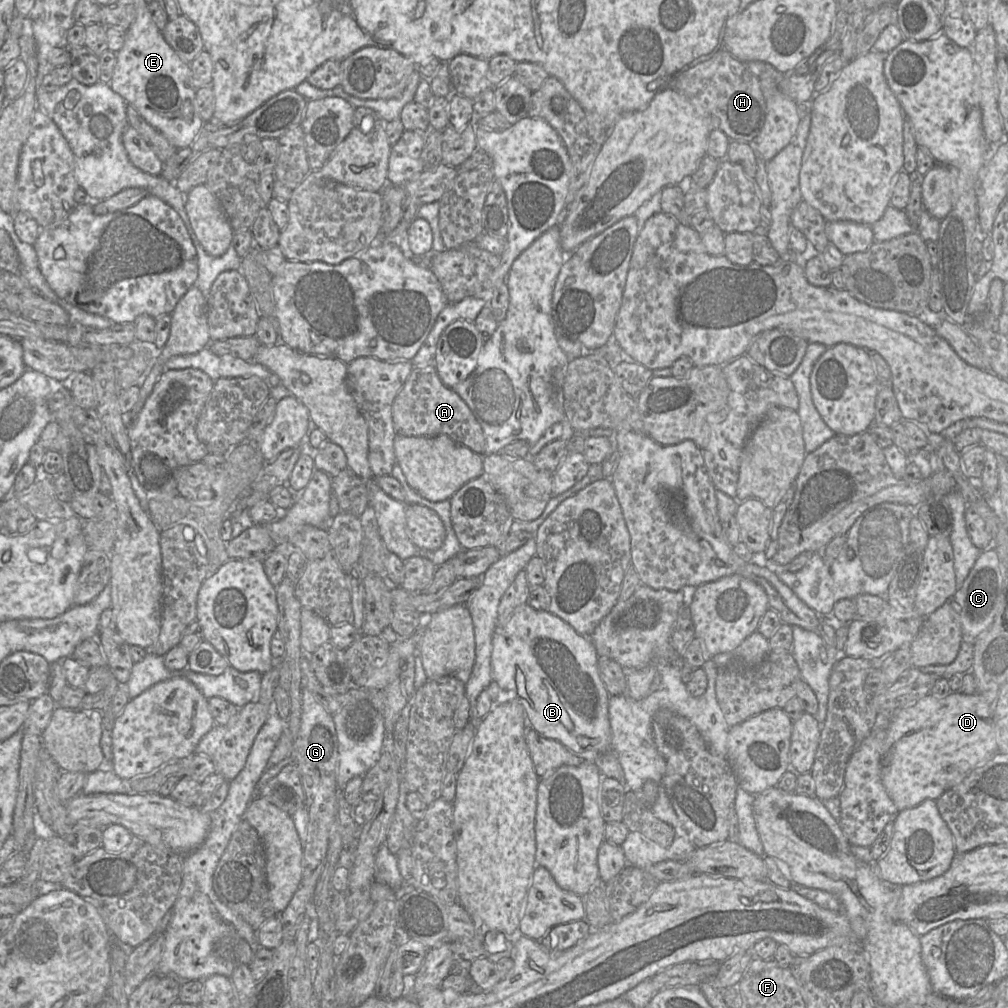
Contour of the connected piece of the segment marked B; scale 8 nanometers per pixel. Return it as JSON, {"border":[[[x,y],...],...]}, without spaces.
{"border":[[[525,603],[512,612],[504,626],[498,626],[494,631],[491,655],[492,679],[502,690],[513,690],[516,692],[516,699],[526,713],[528,725],[533,727],[541,735],[560,742],[574,754],[582,752],[598,752],[599,754],[603,754],[611,750],[612,734],[608,718],[608,701],[610,695],[598,670],[598,657],[596,648],[589,637],[578,634],[571,625],[549,611],[535,610],[528,603]]]}

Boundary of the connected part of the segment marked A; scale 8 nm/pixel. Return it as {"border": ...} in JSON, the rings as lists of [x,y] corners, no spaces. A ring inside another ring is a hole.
{"border":[[[434,365],[413,367],[403,387],[394,399],[392,419],[397,435],[447,435],[476,454],[485,455],[485,437],[480,424],[460,396],[443,384]]]}

